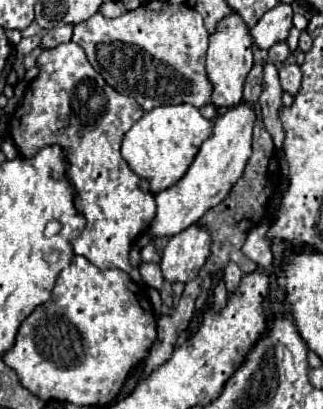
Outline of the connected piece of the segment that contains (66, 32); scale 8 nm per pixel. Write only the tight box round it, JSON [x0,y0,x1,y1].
[42,25,74,47]

